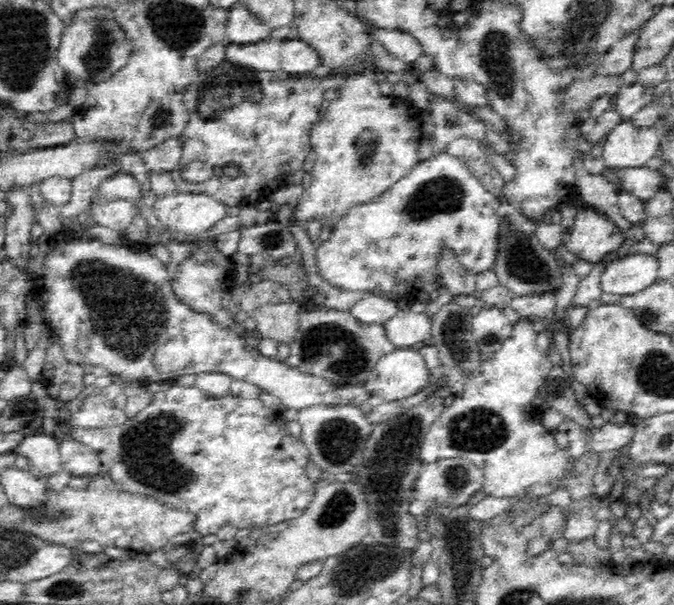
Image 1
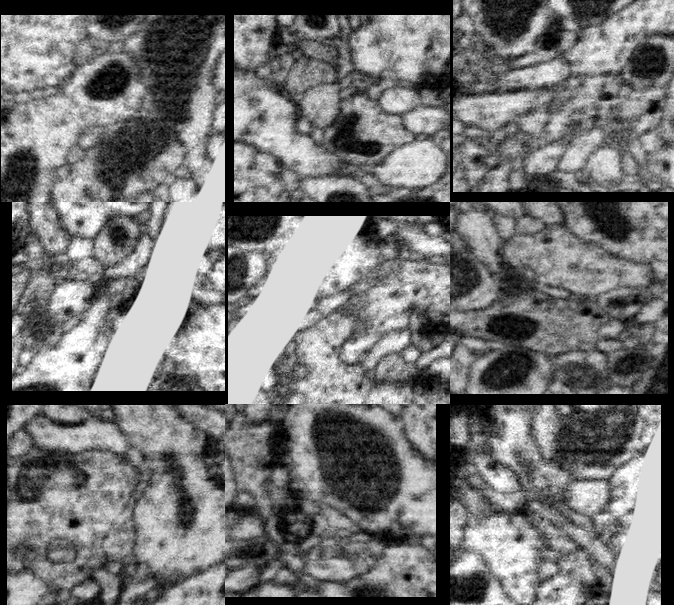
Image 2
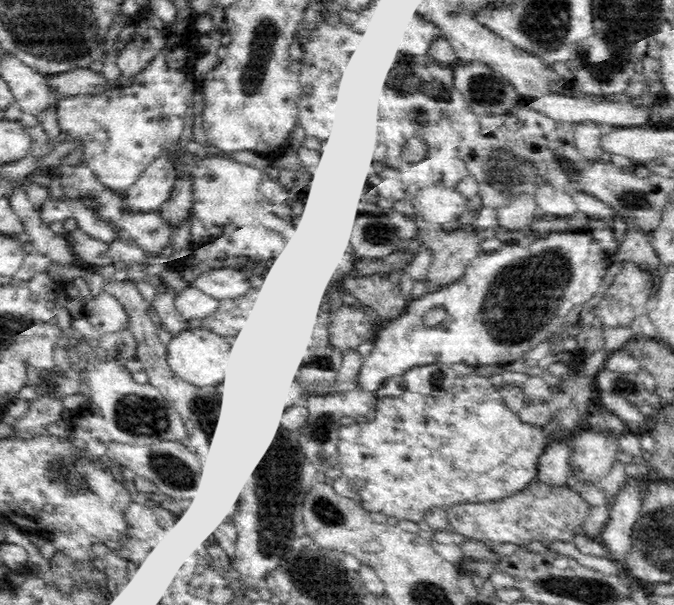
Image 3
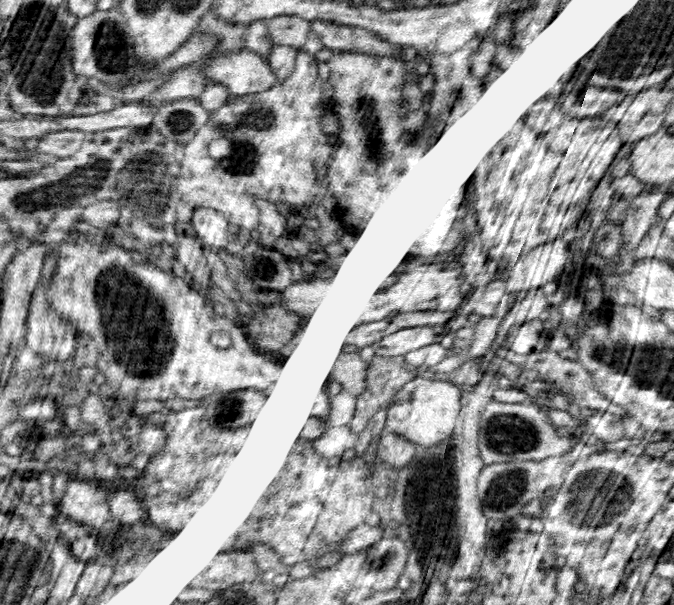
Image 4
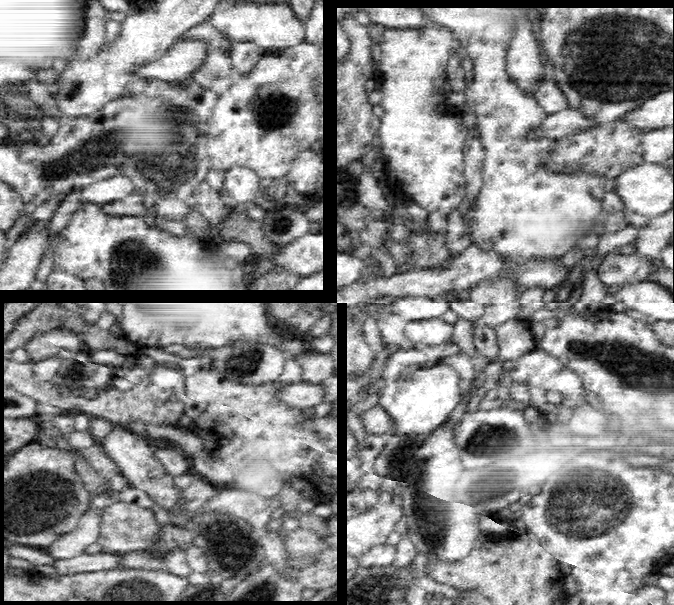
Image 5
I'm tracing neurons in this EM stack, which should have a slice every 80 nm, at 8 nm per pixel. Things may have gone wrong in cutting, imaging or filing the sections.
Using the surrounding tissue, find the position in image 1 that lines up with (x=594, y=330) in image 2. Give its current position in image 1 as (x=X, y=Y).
(x=153, y=583)

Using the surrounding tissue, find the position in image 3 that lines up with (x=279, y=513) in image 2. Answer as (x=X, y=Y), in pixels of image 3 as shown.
(x=594, y=344)

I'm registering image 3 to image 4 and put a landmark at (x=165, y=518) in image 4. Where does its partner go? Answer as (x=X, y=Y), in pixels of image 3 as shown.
(x=504, y=486)

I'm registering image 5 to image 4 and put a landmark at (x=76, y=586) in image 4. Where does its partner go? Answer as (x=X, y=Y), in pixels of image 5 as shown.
(x=106, y=522)

